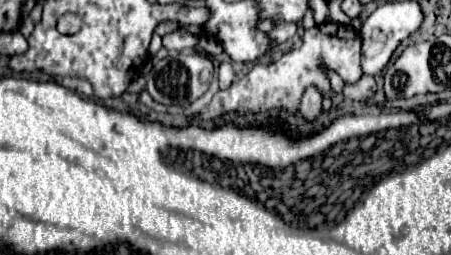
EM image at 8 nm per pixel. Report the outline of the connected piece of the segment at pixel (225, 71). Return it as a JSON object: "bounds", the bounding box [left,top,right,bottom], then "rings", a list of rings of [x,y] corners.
{"bounds":[219,63,235,87],"rings":[[[221,63],[219,67],[219,87],[227,87],[227,83],[231,83],[235,77],[235,71],[231,67],[231,63]]]}

